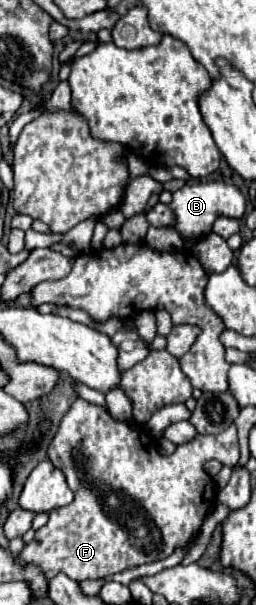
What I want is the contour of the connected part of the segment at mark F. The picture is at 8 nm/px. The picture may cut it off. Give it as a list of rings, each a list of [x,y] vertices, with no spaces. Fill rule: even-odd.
[[[150,351],[144,361],[128,369],[122,375],[122,389],[132,401],[136,421],[134,425],[114,421],[106,409],[100,409],[98,405],[92,405],[84,399],[76,399],[48,445],[50,461],[66,475],[68,485],[76,497],[70,505],[54,509],[50,513],[50,521],[36,531],[34,541],[28,543],[18,555],[20,563],[38,565],[48,579],[52,579],[56,573],[66,573],[74,581],[98,579],[164,559],[172,555],[174,549],[186,547],[190,541],[194,541],[196,535],[200,535],[202,521],[216,501],[216,487],[212,477],[204,471],[204,463],[208,459],[218,459],[228,467],[238,463],[240,453],[236,425],[230,425],[218,435],[198,435],[194,441],[190,441],[190,445],[180,445],[168,457],[160,455],[156,443],[146,435],[144,423],[152,417],[152,413],[192,397],[192,385],[188,377],[182,373],[178,359],[168,351]]]

